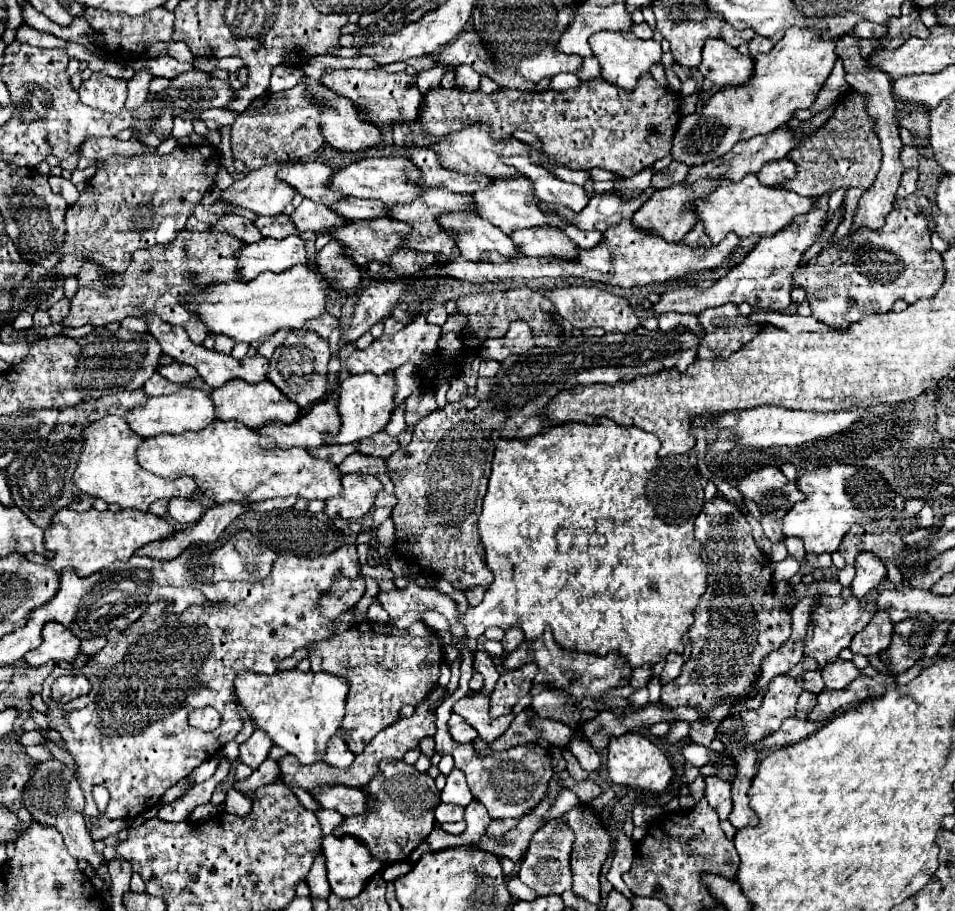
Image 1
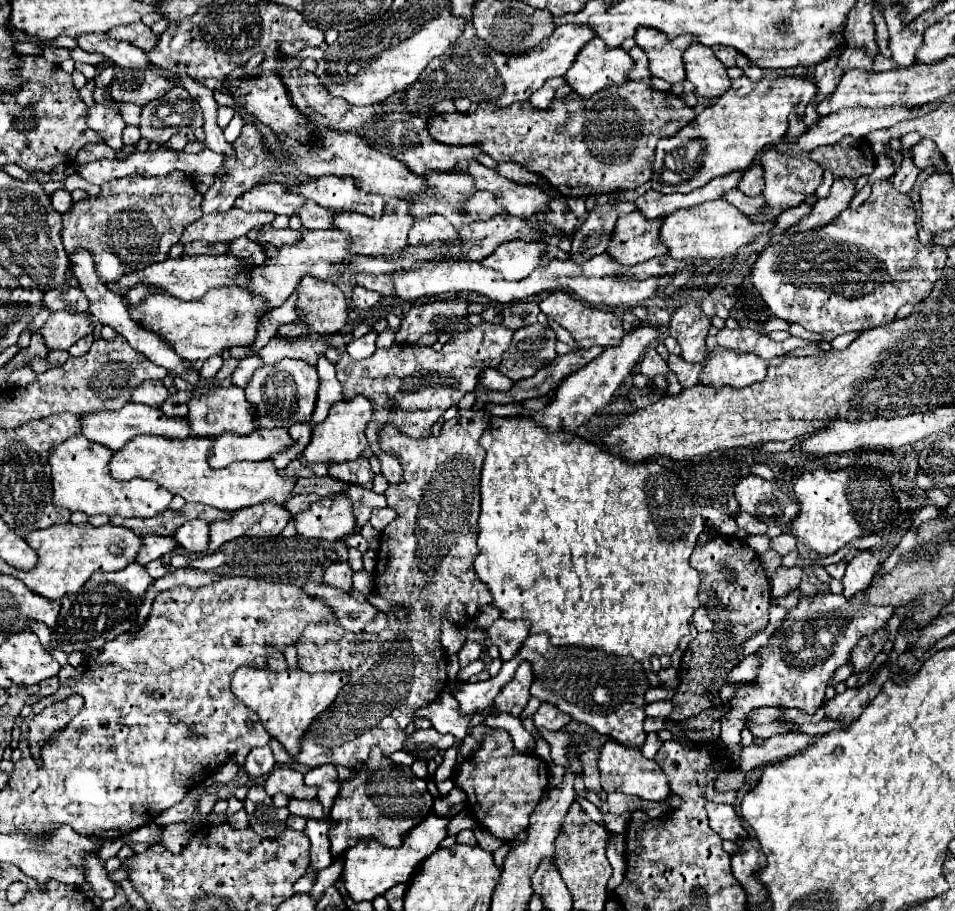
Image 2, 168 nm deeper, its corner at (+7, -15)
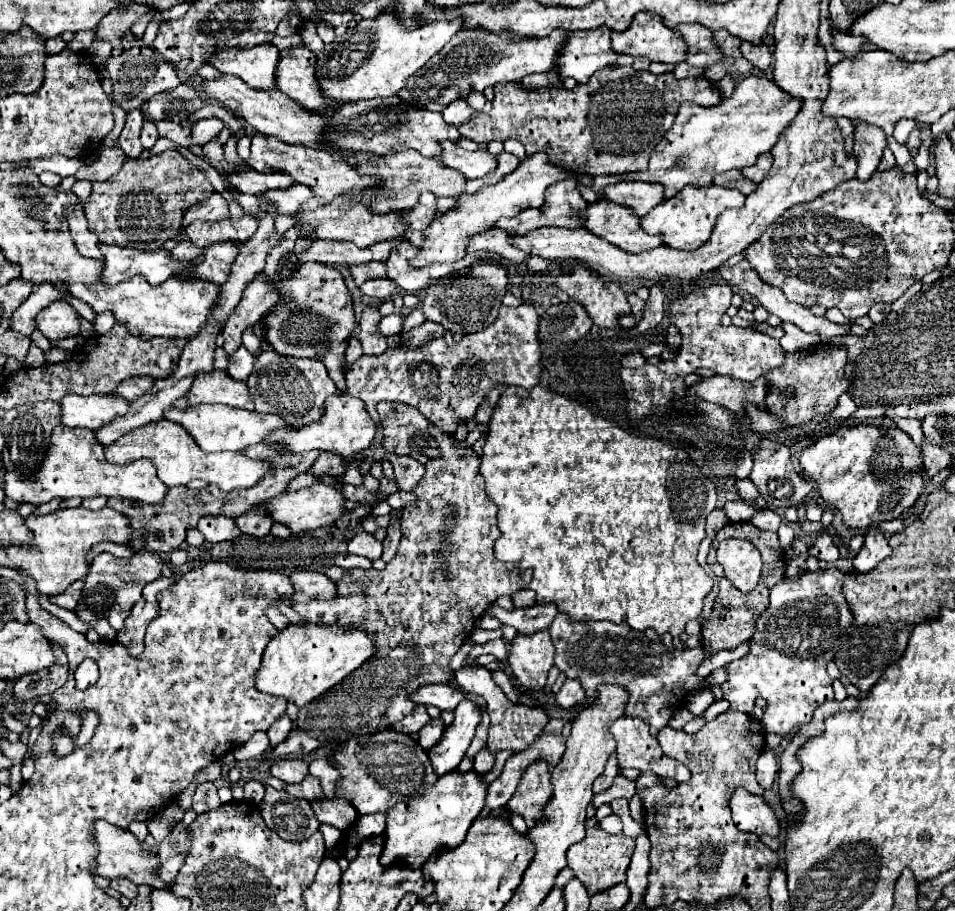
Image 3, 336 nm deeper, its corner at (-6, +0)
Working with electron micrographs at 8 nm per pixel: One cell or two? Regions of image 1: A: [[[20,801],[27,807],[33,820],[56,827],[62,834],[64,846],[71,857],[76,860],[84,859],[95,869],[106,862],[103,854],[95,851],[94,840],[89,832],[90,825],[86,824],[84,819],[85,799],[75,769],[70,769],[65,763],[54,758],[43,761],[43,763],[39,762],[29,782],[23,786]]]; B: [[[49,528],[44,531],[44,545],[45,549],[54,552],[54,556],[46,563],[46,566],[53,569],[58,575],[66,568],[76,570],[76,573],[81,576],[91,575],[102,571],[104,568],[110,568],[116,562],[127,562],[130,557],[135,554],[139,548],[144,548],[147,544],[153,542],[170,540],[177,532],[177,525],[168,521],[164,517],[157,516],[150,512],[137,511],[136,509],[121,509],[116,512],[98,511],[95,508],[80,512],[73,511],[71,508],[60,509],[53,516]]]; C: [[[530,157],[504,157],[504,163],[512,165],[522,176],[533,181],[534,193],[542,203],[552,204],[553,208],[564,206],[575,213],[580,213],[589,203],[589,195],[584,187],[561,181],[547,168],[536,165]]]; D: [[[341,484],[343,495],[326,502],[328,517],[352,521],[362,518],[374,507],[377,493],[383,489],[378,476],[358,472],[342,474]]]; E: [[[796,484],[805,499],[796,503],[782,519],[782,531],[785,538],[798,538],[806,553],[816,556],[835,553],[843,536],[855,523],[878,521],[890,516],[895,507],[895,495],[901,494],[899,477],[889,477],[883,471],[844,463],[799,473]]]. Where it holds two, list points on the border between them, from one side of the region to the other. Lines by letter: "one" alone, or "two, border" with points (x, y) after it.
A: one
B: one
C: one
D: one
E: one

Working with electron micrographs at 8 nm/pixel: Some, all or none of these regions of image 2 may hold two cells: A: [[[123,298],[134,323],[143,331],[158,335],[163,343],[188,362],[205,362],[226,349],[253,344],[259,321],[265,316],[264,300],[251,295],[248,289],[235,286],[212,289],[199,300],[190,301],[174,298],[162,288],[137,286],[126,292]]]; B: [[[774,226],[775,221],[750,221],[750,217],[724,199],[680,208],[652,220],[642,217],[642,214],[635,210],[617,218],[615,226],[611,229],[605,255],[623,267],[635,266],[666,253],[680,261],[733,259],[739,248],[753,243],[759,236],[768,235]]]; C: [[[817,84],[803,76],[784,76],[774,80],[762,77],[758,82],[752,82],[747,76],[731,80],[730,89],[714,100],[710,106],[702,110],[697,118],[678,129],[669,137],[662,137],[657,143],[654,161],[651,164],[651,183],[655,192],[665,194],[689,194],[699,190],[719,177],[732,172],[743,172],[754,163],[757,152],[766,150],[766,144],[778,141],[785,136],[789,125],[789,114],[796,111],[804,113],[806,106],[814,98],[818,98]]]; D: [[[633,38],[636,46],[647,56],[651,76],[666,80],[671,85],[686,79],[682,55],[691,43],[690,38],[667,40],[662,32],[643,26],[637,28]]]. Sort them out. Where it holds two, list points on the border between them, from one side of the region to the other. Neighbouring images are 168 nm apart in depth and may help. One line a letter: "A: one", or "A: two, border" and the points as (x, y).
A: two, border (163, 292), (147, 292), (138, 302), (127, 305)
B: two, border (660, 218), (658, 225), (659, 239), (667, 252)
C: one
D: one

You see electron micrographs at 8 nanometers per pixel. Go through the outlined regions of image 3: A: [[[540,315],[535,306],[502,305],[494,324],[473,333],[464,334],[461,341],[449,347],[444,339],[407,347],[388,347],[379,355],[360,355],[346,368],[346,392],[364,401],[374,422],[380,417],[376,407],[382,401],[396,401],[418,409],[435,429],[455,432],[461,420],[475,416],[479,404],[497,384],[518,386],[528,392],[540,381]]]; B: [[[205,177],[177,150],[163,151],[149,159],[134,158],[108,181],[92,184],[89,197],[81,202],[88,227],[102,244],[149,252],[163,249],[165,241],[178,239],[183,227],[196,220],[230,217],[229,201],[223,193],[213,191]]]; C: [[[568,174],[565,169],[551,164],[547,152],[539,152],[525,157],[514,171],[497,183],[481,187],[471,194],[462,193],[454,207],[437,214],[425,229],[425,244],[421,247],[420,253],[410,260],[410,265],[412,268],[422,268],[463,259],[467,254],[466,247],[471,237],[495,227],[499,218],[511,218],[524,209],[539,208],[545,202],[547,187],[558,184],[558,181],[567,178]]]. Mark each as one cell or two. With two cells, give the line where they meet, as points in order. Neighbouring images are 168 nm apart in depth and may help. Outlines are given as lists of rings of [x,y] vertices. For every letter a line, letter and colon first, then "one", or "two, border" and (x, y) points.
A: one
B: two, border (212, 190), (208, 197), (195, 202), (183, 214), (181, 221), (183, 226)
C: one

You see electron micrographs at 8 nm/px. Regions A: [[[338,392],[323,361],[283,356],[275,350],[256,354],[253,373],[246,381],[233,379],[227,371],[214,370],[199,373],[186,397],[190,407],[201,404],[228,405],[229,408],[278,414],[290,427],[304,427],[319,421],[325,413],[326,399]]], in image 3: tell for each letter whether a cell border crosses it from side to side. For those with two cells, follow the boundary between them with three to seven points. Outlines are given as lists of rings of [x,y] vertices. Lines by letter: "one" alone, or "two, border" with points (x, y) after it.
A: two, border (246, 381), (250, 397), (254, 402), (254, 410)

